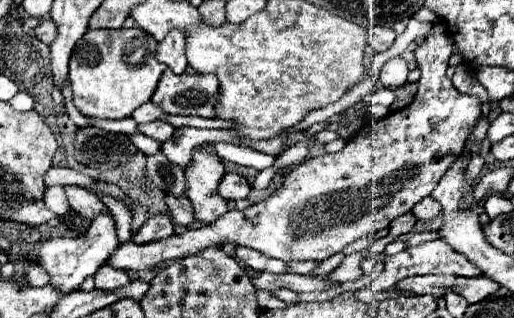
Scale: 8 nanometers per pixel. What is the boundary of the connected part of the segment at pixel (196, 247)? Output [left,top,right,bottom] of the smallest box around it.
[107,22,481,270]

